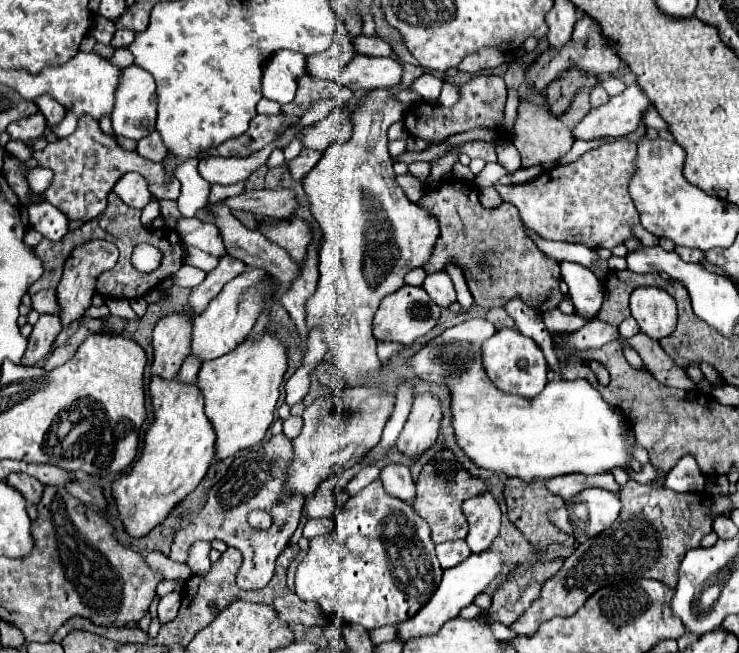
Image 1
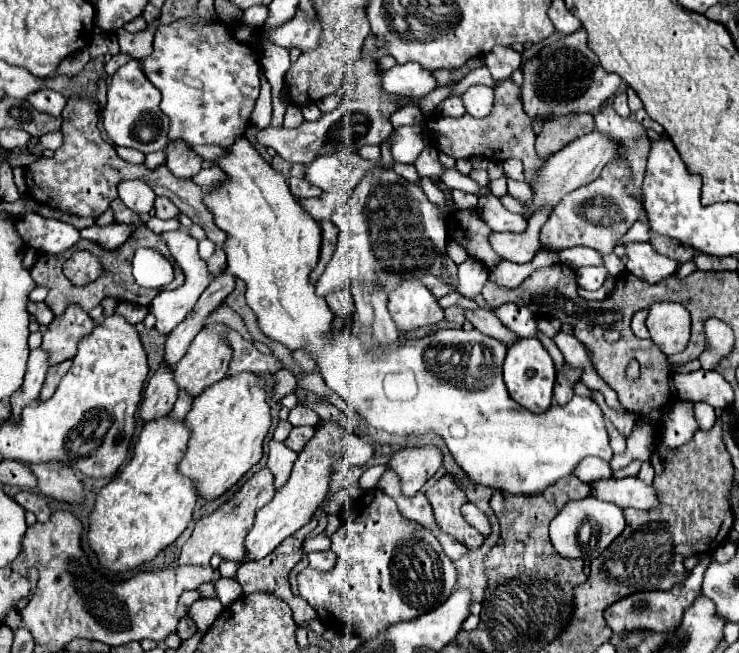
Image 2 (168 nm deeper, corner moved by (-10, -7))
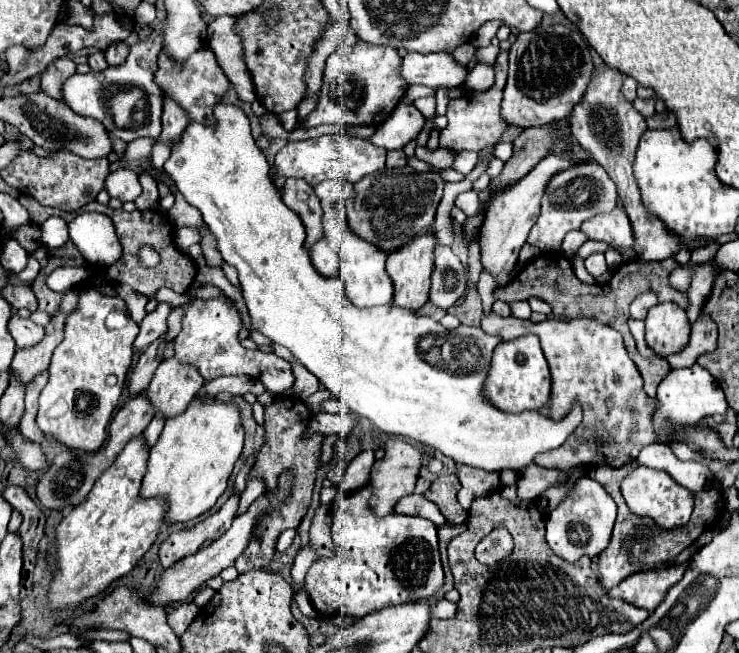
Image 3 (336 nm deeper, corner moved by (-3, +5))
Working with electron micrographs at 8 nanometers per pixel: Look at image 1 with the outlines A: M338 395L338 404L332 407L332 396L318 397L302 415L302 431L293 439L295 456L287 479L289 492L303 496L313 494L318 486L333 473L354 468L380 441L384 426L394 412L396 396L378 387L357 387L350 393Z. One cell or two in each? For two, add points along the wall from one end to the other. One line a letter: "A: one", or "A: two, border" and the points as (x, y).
A: one

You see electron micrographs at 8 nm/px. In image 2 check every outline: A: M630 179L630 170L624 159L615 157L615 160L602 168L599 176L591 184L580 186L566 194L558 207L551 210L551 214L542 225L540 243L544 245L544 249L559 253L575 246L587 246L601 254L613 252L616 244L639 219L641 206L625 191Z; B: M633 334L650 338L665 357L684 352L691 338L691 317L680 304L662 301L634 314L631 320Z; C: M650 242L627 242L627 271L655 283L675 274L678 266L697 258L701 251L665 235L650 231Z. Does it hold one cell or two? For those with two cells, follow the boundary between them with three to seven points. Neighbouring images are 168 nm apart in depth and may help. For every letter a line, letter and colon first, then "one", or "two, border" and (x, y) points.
A: one
B: two, border (647, 309), (648, 313), (645, 323), (649, 337)
C: two, border (648, 243), (659, 254), (668, 256), (679, 264)

